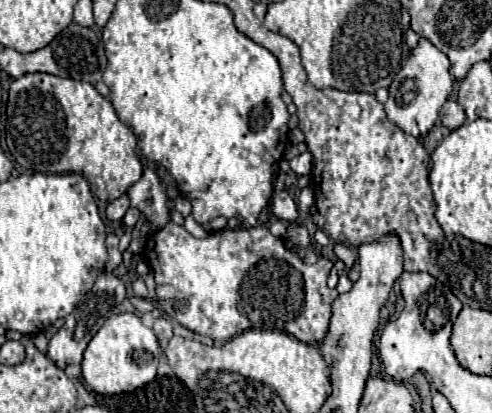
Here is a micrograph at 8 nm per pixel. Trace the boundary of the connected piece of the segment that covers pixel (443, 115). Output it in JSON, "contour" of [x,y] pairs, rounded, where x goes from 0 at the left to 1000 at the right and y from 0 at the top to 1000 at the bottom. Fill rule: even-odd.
{"contour":[[[911,242],[894,266],[894,291],[907,310],[923,315],[923,310],[931,310],[947,295],[947,276],[943,276],[939,257],[927,242]]]}

